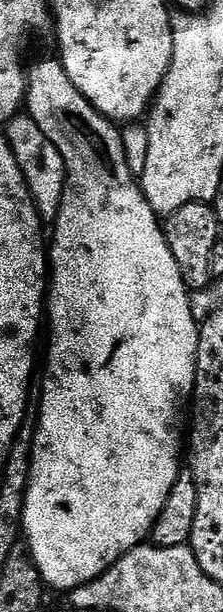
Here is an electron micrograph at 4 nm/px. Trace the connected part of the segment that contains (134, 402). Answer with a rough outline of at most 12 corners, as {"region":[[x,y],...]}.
{"region":[[98,111],[59,115],[22,534],[75,593],[181,474],[200,324]]}

